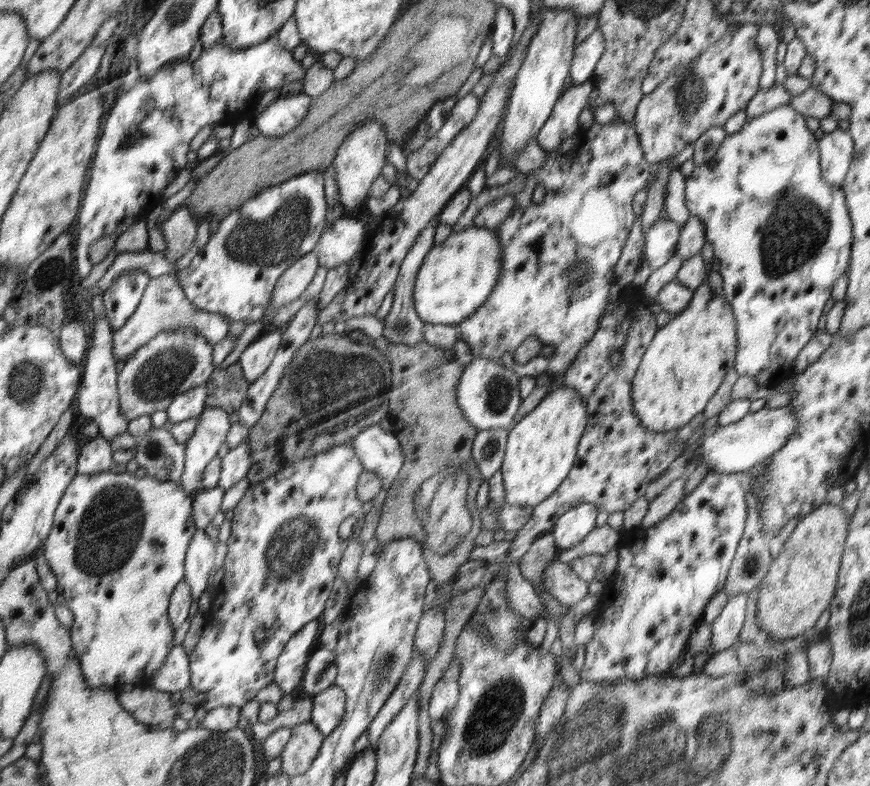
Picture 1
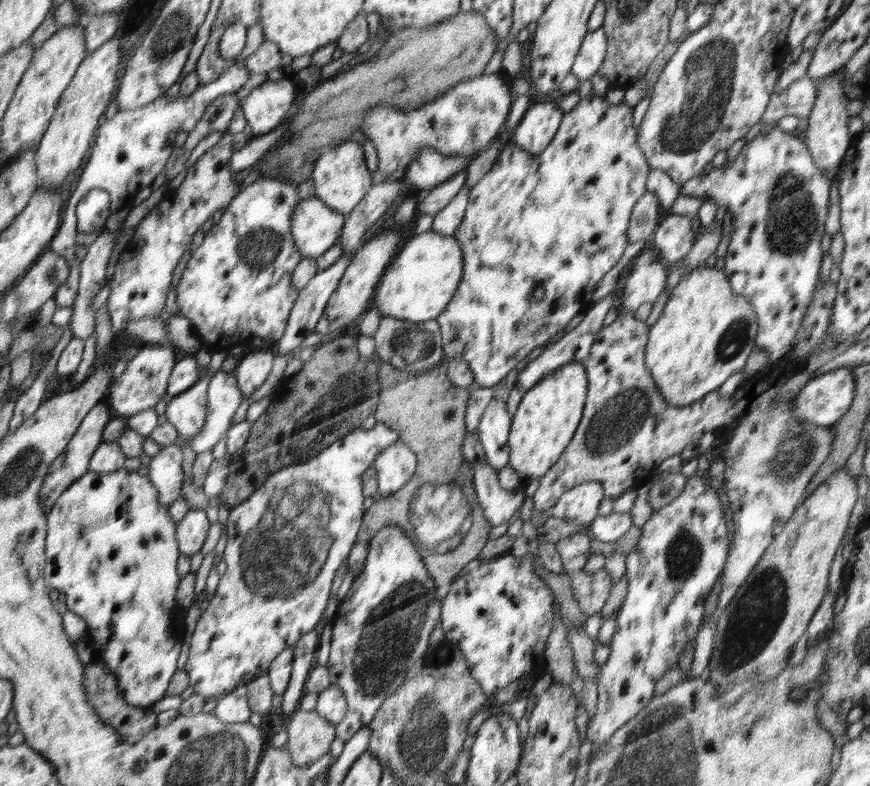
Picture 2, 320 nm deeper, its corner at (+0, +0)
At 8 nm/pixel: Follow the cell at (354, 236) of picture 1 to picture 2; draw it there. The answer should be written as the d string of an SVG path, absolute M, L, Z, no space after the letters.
M317 196L308 199L300 199L299 208L292 218L292 235L303 257L322 256L328 248L334 246L339 236L342 236L346 219L342 213L336 213L330 206L324 204Z

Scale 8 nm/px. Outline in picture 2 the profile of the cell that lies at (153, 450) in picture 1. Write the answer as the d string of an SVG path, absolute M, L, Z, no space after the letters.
M161 446L162 450L152 456L150 466L148 466L147 477L151 481L150 486L155 486L159 490L159 500L164 505L170 506L176 498L180 498L180 488L182 488L182 450L178 446Z

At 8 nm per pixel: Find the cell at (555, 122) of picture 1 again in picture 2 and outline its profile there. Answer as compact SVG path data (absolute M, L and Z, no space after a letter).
M553 102L536 103L522 116L510 138L531 155L540 154L556 134L563 114Z

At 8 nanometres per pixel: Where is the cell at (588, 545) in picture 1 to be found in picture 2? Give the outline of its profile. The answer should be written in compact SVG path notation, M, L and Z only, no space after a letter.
M610 513L598 515L588 526L587 533L594 539L604 543L614 543L630 530L632 515L626 513Z

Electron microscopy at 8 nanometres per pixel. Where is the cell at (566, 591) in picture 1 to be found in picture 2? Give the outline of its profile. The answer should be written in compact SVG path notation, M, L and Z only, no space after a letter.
M604 568L595 573L582 570L572 574L571 589L578 606L587 614L600 612L612 588L612 575Z

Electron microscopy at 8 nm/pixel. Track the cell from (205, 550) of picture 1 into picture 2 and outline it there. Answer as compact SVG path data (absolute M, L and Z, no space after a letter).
M190 509L186 512L182 520L178 521L178 528L176 530L179 552L190 558L200 553L210 524L208 518L206 518L206 511Z

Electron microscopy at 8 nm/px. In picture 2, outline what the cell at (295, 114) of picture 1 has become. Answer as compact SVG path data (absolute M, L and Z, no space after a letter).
M286 78L280 81L264 81L261 85L253 88L241 104L244 118L247 120L248 126L253 130L253 137L266 134L272 128L276 128L282 122L284 114L292 108L294 100L296 100L296 88Z

